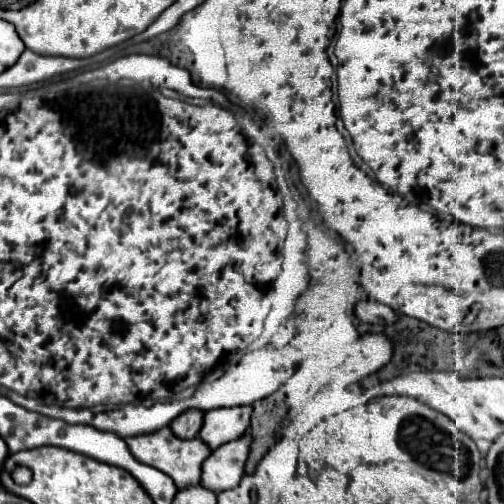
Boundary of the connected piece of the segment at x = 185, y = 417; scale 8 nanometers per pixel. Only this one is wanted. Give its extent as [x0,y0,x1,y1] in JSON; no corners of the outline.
[169,411,203,439]

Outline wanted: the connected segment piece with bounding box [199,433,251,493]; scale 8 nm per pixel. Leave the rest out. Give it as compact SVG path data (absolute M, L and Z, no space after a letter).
M245 433L241 439L231 441L215 449L203 463L201 485L207 485L209 491L227 491L239 485L239 479L245 469L245 461L249 455L251 437Z

